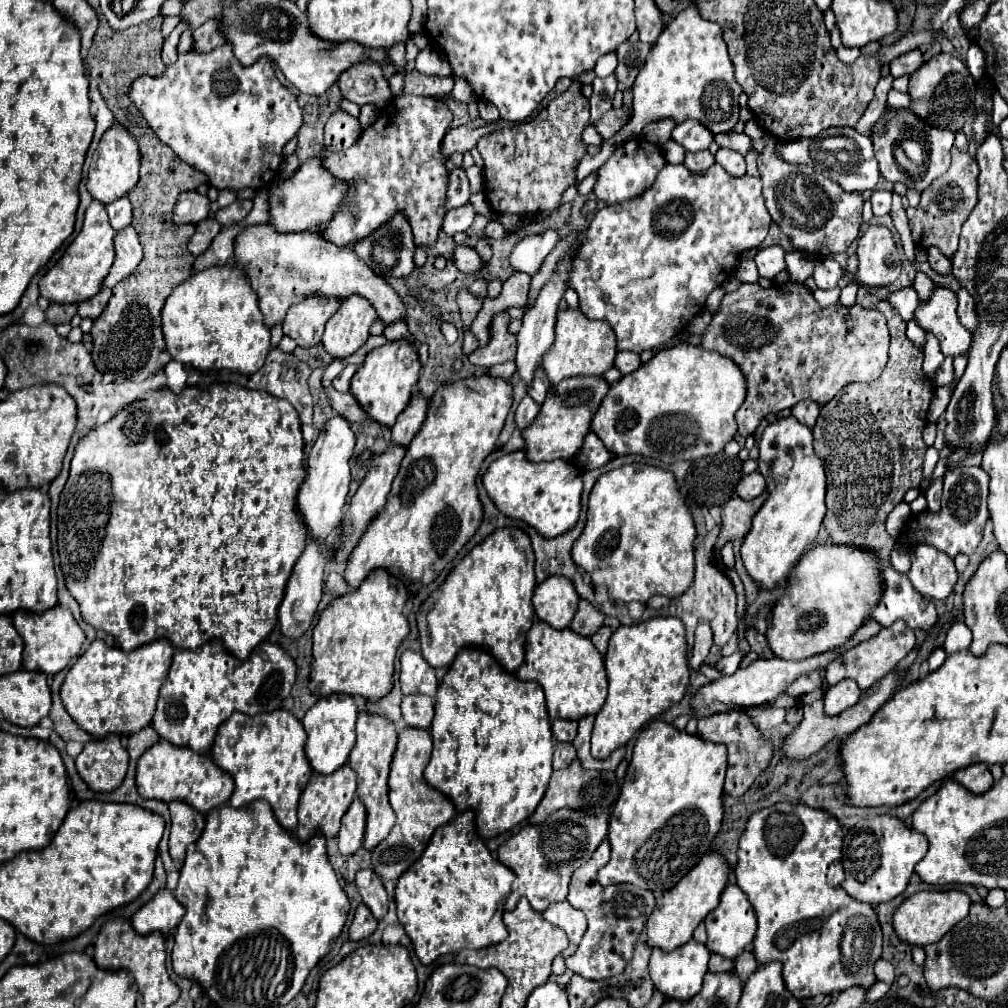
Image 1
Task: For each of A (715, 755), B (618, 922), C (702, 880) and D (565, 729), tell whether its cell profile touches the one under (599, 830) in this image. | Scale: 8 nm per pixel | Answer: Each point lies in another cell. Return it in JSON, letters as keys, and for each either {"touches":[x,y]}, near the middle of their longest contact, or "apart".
{"A":{"touches":[608,824]},"B":{"touches":[582,865]},"C":"apart","D":"apart"}

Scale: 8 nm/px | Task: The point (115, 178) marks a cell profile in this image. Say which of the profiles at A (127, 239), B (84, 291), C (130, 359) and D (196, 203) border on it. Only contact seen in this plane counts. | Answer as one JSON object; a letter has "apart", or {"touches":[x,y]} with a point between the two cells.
{"A":"apart","B":{"touches":[98,201]},"C":{"touches":[139,153]},"D":"apart"}

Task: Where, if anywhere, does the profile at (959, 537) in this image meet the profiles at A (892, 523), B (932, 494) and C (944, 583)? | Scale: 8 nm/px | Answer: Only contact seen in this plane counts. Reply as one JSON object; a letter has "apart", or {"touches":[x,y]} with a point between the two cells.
{"A":{"touches":[903,524]},"B":{"touches":[940,499]},"C":{"touches":[934,547]}}

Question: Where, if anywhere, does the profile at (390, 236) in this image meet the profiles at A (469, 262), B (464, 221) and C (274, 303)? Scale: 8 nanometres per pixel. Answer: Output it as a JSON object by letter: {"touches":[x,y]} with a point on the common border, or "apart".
{"A":"apart","B":"apart","C":{"touches":[368,265]}}

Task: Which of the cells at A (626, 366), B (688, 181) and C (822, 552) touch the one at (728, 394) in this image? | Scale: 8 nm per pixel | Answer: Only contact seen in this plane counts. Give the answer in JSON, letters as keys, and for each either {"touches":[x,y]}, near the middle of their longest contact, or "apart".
{"A":{"touches":[634,369]},"B":{"touches":[664,346]},"C":"apart"}

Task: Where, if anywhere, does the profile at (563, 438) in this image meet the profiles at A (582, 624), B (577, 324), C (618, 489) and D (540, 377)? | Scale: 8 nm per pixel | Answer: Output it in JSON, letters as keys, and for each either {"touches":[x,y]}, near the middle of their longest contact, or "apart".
{"A":"apart","B":{"touches":[576,375]},"C":"apart","D":{"touches":[546,394]}}

